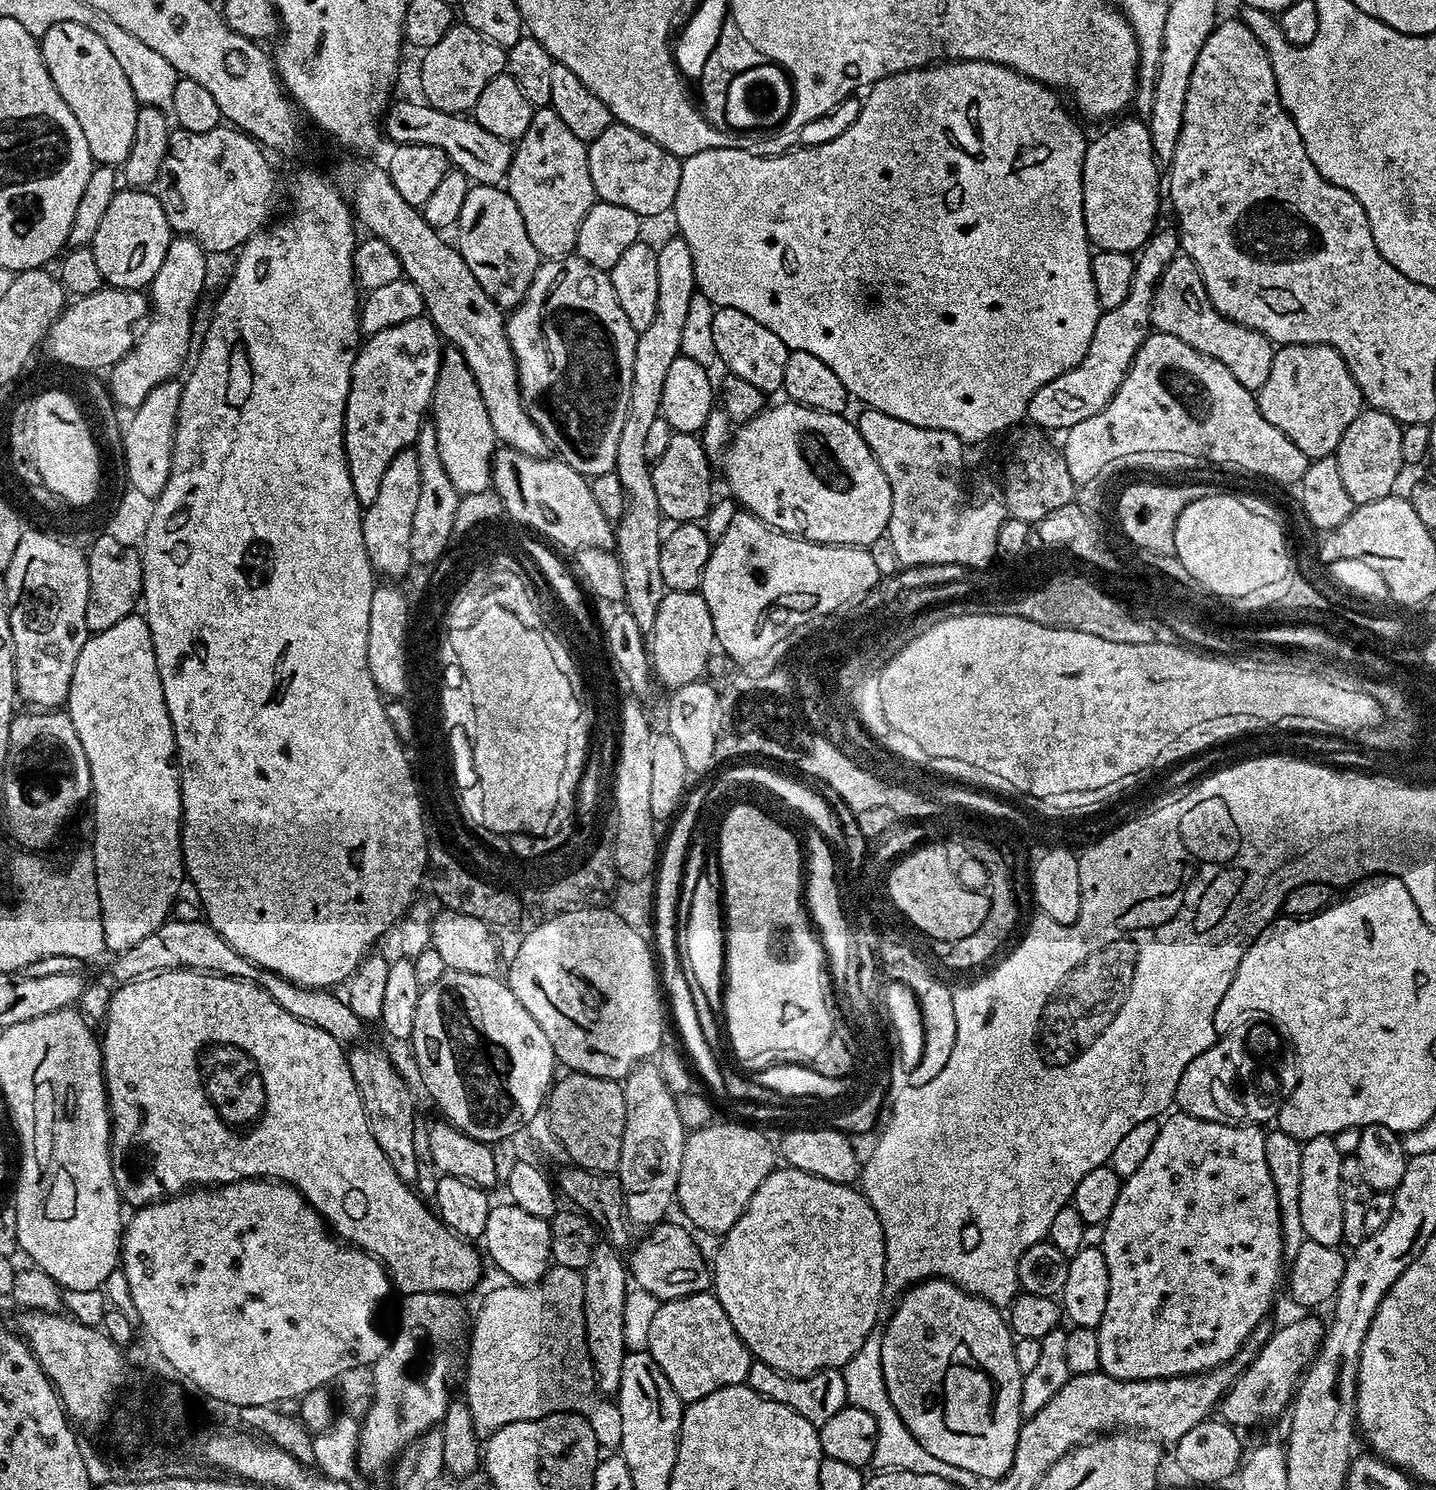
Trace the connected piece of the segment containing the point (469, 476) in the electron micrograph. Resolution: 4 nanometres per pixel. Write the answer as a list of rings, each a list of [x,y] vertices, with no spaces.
[[[451,346],[445,347],[442,352],[430,416],[436,425],[442,464],[461,497],[489,491],[492,457],[498,451],[498,441],[494,428],[490,426],[490,414],[486,414],[486,402],[482,402],[478,382],[474,382],[474,374],[470,374],[470,366],[466,366],[462,354]]]

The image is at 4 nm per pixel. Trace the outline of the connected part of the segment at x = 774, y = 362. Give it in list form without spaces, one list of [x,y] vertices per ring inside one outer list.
[[[717,308],[714,314],[714,346],[718,349],[718,358],[723,367],[728,367],[727,371],[738,378],[746,378],[746,382],[750,382],[750,386],[758,386],[758,390],[762,390],[766,394],[772,392],[779,393],[784,386],[784,375],[786,374],[786,358],[790,349],[784,345],[782,338],[778,338],[778,334],[773,334],[770,330],[766,330],[766,326],[762,326],[762,322],[754,322],[754,318],[750,318],[750,314],[742,314],[742,310],[730,310],[729,308]]]

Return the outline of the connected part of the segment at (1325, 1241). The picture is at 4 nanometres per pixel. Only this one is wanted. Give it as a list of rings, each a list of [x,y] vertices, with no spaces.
[[[1319,1136],[1302,1144],[1302,1226],[1307,1239],[1322,1242],[1322,1246],[1337,1247],[1343,1241],[1342,1218],[1344,1194],[1340,1179],[1346,1160],[1340,1157],[1340,1148],[1331,1136]]]

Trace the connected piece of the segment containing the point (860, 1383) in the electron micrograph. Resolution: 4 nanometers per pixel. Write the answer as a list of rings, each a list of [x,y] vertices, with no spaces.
[[[873,1334],[862,1342],[862,1350],[850,1358],[850,1362],[844,1365],[844,1381],[846,1382],[846,1394],[848,1404],[853,1408],[866,1410],[876,1420],[876,1445],[872,1455],[871,1467],[876,1470],[910,1470],[911,1472],[923,1472],[936,1470],[941,1467],[938,1458],[930,1454],[914,1438],[914,1434],[902,1422],[902,1418],[894,1410],[890,1402],[890,1394],[886,1394],[886,1382],[882,1378],[882,1346],[879,1335]]]

